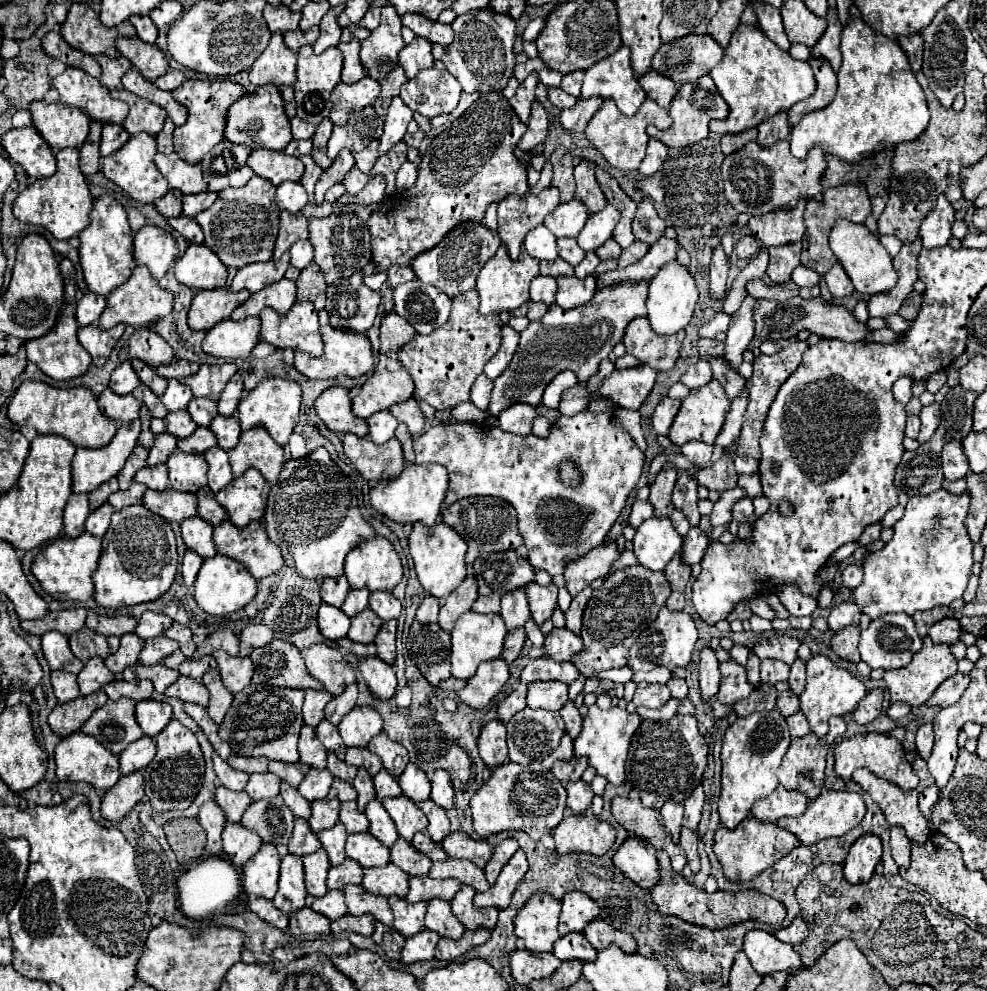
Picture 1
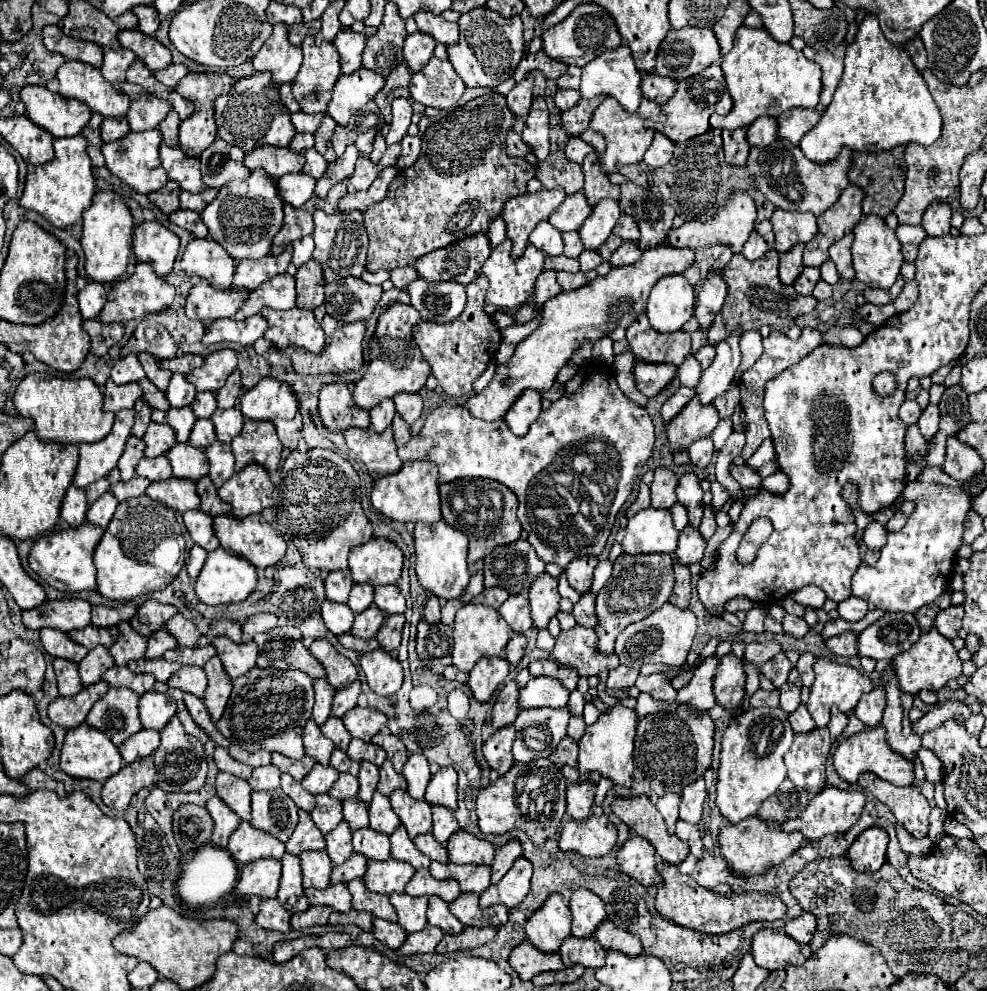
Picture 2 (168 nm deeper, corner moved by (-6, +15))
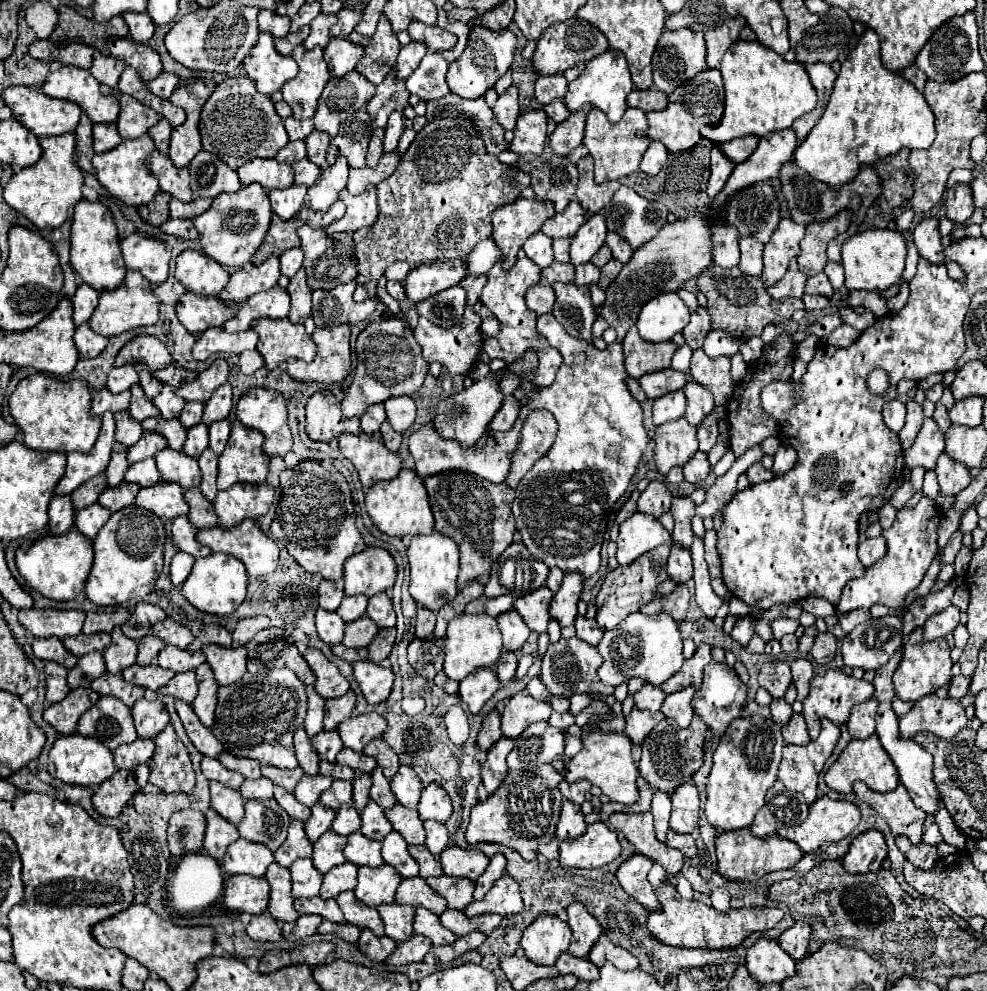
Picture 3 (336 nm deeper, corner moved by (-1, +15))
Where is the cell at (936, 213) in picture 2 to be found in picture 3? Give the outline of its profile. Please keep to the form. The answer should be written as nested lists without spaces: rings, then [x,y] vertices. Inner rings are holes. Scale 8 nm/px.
[[[927,217],[913,229],[913,243],[919,251],[919,257],[933,263],[943,263],[943,247],[941,247],[941,235],[937,231],[937,219]]]

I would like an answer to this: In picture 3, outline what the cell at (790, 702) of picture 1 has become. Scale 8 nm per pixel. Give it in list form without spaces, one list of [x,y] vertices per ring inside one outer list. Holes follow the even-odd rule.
[[[773,699],[773,703],[771,703],[771,715],[773,715],[773,721],[781,727],[783,723],[787,723],[791,719],[793,711],[791,711],[791,705],[785,699]]]

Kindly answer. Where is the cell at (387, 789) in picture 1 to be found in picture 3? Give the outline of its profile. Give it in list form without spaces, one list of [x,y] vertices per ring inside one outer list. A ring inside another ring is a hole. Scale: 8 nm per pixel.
[[[377,767],[371,773],[371,777],[373,777],[373,785],[371,785],[371,791],[369,791],[371,799],[383,809],[391,809],[397,801],[395,801],[395,795],[391,793],[391,789],[389,789],[389,781],[383,777],[383,771]]]

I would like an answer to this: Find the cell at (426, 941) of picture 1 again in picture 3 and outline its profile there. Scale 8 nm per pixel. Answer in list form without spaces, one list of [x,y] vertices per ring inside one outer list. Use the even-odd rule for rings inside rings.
[[[413,935],[409,941],[399,943],[397,949],[387,957],[387,965],[407,965],[407,963],[419,963],[431,949],[431,941],[423,935]]]

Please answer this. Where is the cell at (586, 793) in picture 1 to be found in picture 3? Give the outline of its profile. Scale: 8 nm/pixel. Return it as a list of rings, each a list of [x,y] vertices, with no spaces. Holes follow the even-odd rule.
[[[563,801],[563,809],[561,809],[561,819],[557,823],[557,839],[565,841],[565,839],[575,839],[575,837],[581,837],[585,833],[587,825],[583,821],[583,813],[581,809],[571,803],[571,801]]]

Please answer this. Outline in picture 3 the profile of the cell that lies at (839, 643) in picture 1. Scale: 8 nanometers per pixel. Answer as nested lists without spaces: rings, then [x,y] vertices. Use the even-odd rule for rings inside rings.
[[[827,631],[827,633],[819,633],[815,637],[813,649],[811,649],[811,657],[813,661],[817,661],[819,665],[829,663],[837,653],[837,639]]]

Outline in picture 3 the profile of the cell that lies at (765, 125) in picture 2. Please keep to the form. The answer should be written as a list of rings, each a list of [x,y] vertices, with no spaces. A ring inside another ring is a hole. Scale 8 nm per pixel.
[[[739,137],[735,141],[729,141],[727,145],[719,145],[719,149],[725,157],[729,157],[731,163],[737,165],[737,163],[743,163],[751,157],[757,143],[759,143],[759,139],[755,139],[755,137]]]

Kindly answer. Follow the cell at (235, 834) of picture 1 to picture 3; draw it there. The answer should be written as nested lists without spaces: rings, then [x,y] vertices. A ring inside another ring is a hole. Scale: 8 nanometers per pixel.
[[[237,839],[233,845],[229,845],[227,855],[223,857],[223,869],[231,875],[251,875],[251,877],[263,877],[267,867],[273,863],[273,853],[251,841]]]

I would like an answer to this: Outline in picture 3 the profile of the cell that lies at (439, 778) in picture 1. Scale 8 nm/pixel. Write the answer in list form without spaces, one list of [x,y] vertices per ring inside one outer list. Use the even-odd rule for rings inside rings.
[[[435,783],[427,785],[421,793],[417,813],[423,821],[433,819],[433,821],[445,823],[451,817],[451,799],[449,799],[447,791]]]

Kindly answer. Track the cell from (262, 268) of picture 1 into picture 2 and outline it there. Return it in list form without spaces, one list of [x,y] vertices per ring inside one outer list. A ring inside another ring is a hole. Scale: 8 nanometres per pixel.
[[[286,245],[286,249],[280,255],[266,255],[262,259],[244,259],[238,263],[232,289],[256,289],[260,283],[272,279],[274,275],[280,275],[286,271],[292,259],[292,245]]]

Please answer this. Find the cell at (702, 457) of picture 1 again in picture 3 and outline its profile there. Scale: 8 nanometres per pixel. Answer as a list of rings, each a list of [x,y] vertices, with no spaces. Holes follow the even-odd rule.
[[[697,451],[697,453],[691,457],[691,461],[683,467],[685,481],[689,481],[689,483],[693,483],[693,485],[699,485],[701,481],[705,481],[705,477],[709,475],[709,471],[711,471],[711,465],[709,465],[709,461],[707,461],[707,455],[701,453],[701,451]]]

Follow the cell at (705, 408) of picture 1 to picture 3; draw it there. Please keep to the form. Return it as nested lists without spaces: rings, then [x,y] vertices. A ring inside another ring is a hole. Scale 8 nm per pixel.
[[[681,417],[679,421],[665,423],[665,425],[655,429],[655,455],[653,455],[653,461],[655,461],[655,467],[661,475],[667,475],[673,467],[683,467],[695,453],[697,453],[697,429],[691,427],[685,417]]]

